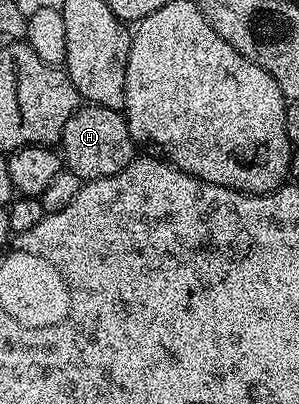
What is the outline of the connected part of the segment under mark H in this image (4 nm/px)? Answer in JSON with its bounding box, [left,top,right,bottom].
[61,104,137,183]

